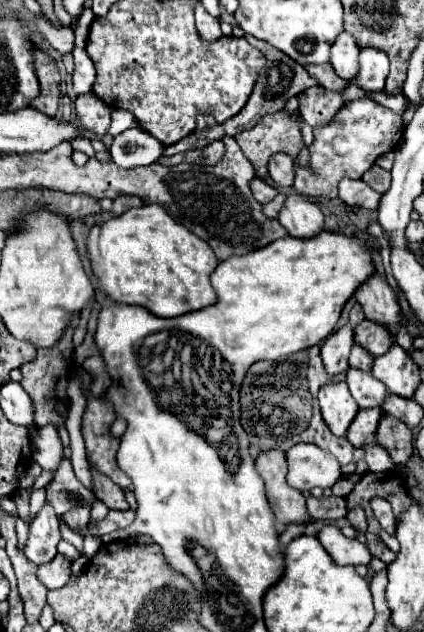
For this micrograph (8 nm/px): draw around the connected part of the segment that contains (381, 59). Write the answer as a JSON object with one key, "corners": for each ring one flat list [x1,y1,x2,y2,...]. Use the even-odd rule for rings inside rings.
{"corners":[[365,47,359,53,357,79,349,79,349,85,357,85,369,91,383,91,387,75,389,75,389,57,385,55,385,51]]}

